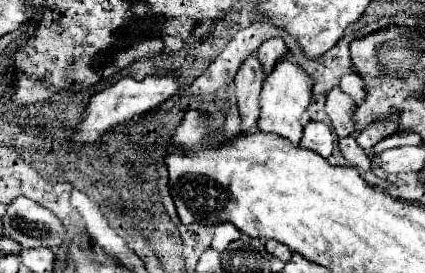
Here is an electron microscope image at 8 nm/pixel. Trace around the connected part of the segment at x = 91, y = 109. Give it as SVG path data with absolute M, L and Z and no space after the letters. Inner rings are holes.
M167 75L167 77L145 77L143 81L135 81L133 77L125 77L121 81L117 81L115 85L111 85L109 89L97 93L89 105L87 105L87 111L85 111L85 117L83 121L79 123L79 129L73 133L73 143L77 145L83 145L83 143L93 143L99 135L103 135L109 127L113 125L119 125L123 121L129 121L137 115L143 115L145 111L149 109L155 109L159 107L163 101L167 101L173 93L177 93L179 85L177 81Z

